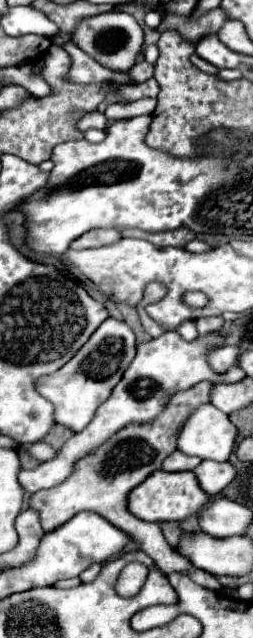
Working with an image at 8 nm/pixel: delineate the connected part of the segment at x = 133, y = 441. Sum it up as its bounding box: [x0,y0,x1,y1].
[29,381,223,593]

